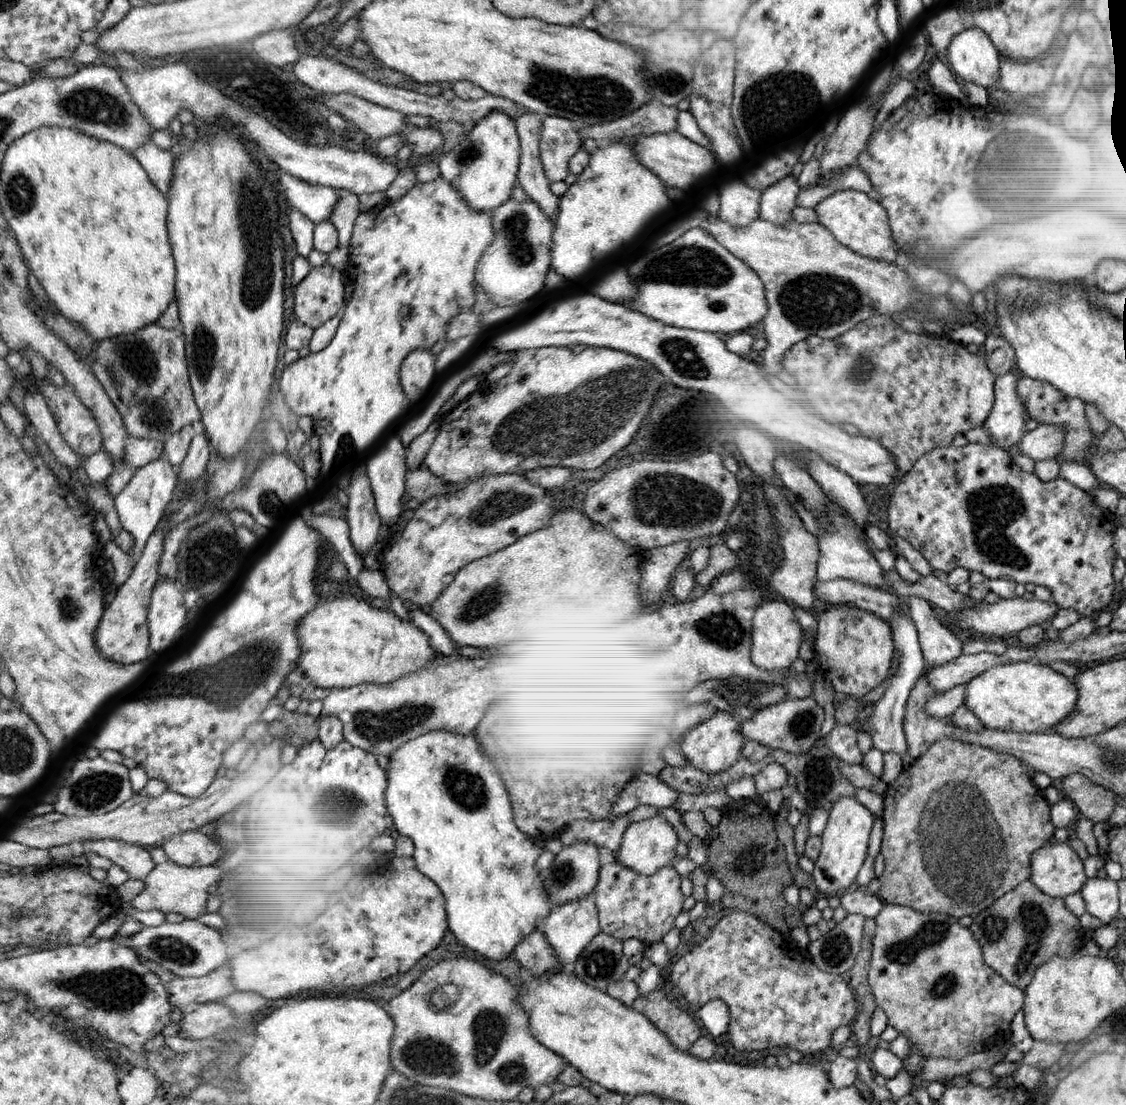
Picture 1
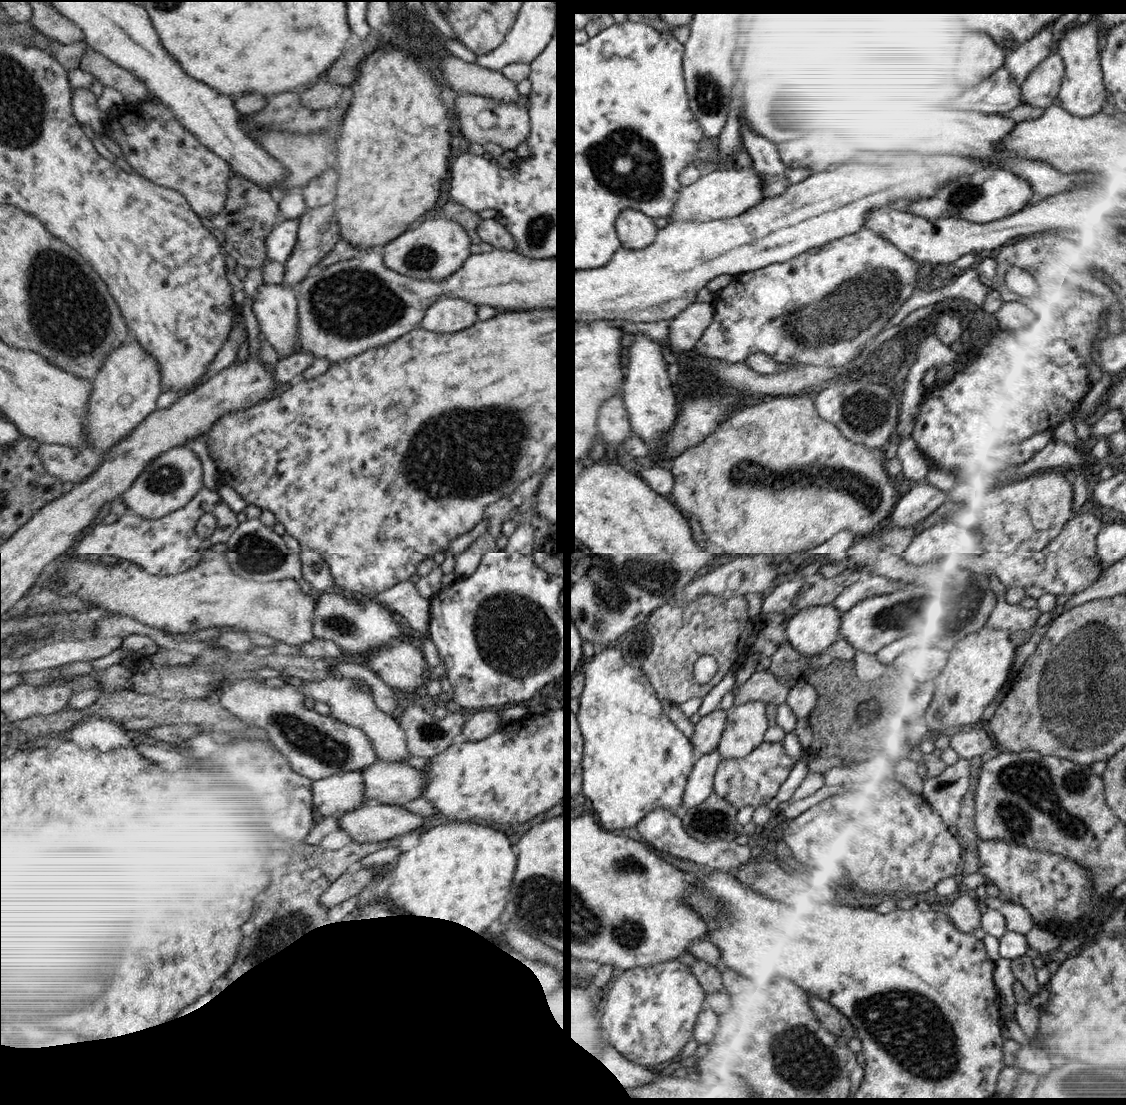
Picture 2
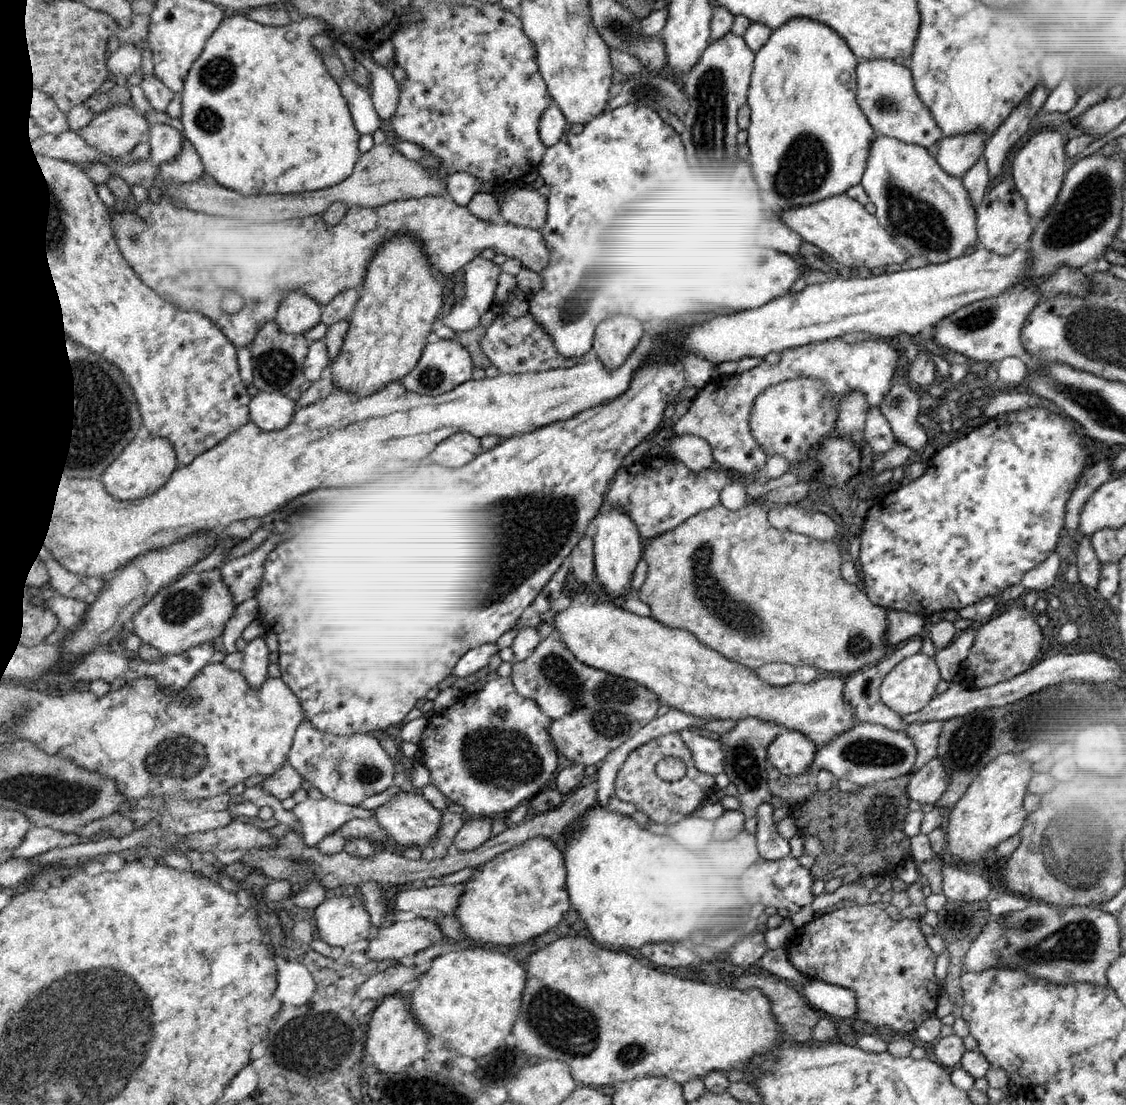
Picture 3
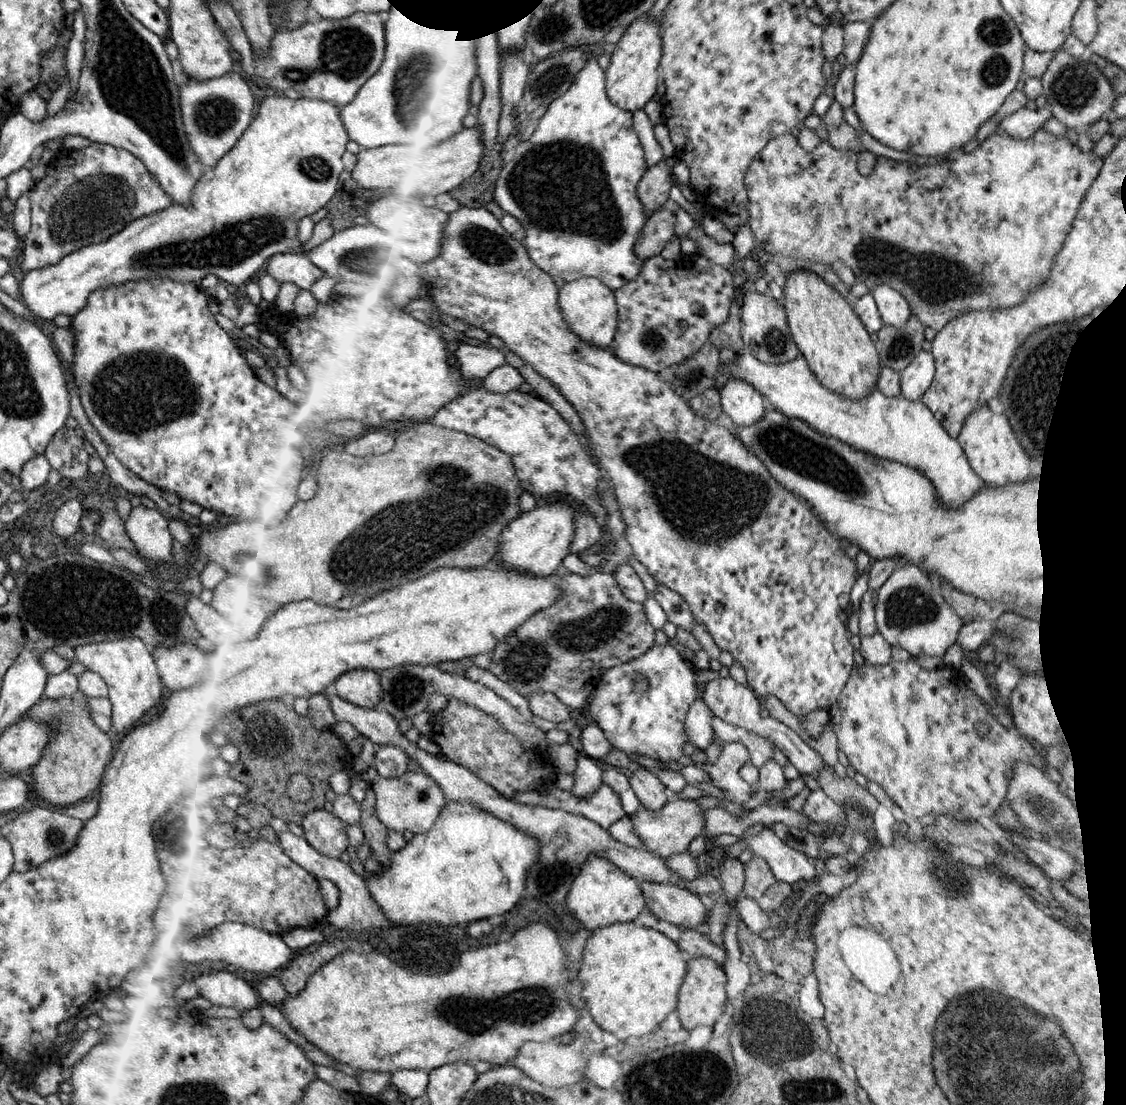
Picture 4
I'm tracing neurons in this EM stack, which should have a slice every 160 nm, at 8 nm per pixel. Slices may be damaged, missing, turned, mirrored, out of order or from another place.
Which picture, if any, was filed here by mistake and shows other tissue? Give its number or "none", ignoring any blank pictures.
none

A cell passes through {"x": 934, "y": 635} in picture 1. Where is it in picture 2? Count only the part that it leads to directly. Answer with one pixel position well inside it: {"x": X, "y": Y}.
{"x": 1118, "y": 549}

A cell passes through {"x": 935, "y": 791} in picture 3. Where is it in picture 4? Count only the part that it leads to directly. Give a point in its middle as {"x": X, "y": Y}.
{"x": 177, "y": 668}

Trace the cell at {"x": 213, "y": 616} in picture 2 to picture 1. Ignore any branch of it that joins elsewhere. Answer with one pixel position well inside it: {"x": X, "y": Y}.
{"x": 134, "y": 859}

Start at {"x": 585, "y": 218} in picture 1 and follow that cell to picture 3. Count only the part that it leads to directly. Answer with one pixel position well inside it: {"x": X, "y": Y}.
{"x": 808, "y": 140}

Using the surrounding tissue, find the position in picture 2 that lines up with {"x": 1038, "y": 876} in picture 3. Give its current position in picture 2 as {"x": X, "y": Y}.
{"x": 1041, "y": 717}

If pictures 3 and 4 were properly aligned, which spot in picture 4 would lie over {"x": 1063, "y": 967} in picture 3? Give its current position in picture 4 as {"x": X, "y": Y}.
{"x": 61, "y": 870}

